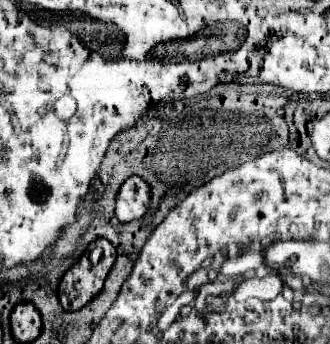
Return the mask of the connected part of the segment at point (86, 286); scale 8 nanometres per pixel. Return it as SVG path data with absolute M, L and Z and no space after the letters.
M96 239L88 245L88 251L94 247L102 247L104 255L98 265L90 265L86 253L64 273L58 285L58 297L64 311L82 309L98 291L104 287L104 281L114 265L116 249L108 239Z

